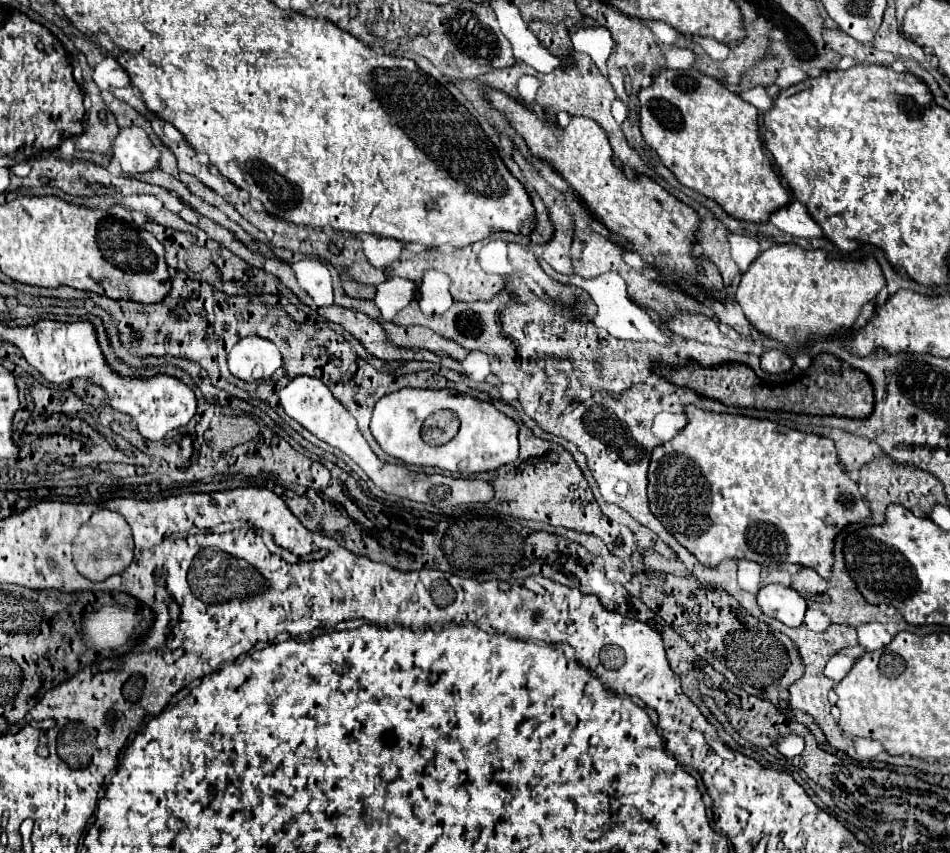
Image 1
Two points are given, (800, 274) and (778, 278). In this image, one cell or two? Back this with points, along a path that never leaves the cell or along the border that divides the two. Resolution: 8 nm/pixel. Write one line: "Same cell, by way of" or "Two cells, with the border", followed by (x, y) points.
Same cell, by way of (789, 276)

